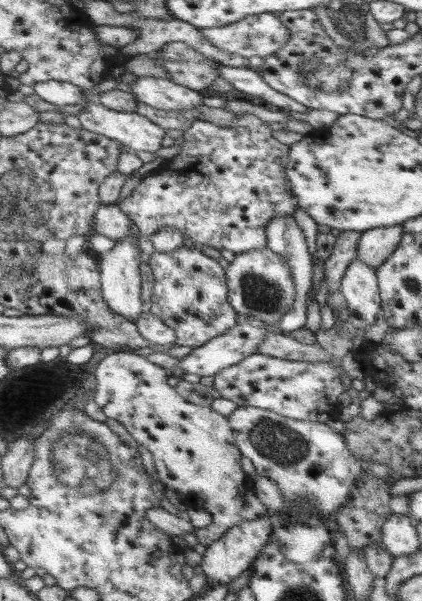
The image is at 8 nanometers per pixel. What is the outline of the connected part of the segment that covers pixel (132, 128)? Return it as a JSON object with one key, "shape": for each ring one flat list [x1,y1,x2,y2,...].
{"shape":[[98,100,87,104,81,110,78,118,86,130,107,136,130,147,132,151,145,151,155,155,167,155,169,153,169,151,165,150,165,144,163,144,163,140,167,136,166,128,159,126,147,116,138,114,138,112,117,112,117,109,109,109,109,106,103,105]]}

